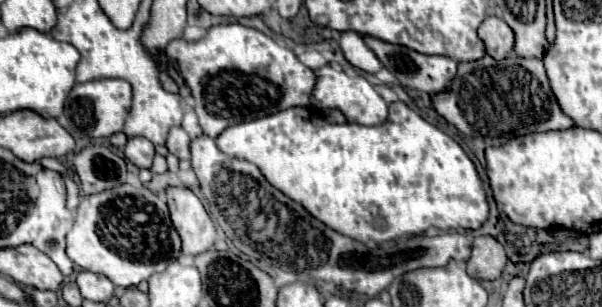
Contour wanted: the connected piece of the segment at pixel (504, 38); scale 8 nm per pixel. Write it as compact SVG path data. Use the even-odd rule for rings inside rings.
M486 17L478 29L478 35L486 45L486 53L496 61L508 57L514 51L514 33L508 23L498 17Z

